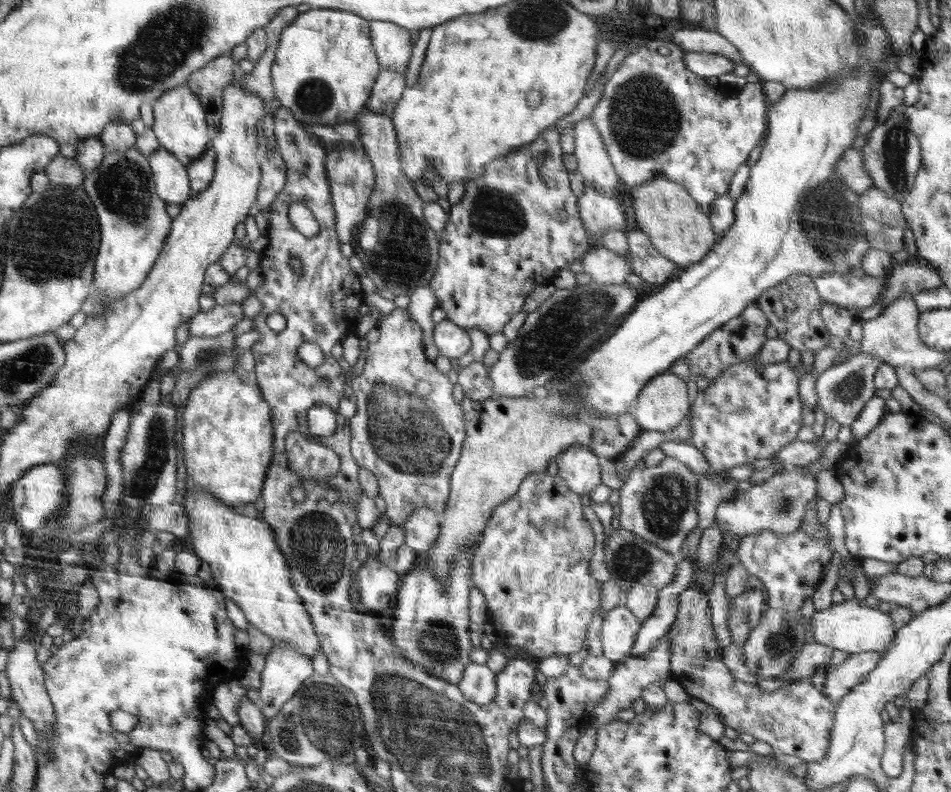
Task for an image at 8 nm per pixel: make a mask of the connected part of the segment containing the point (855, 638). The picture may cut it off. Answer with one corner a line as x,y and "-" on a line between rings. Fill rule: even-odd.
856,598
846,599
842,603
833,604
828,609
816,611
812,628
816,643
846,651
848,655
889,650
898,629
889,613
880,611
874,604
869,605
868,602
859,601

